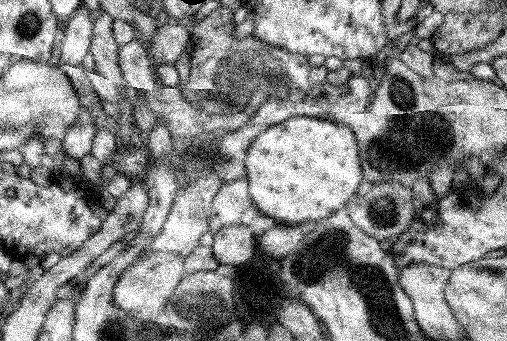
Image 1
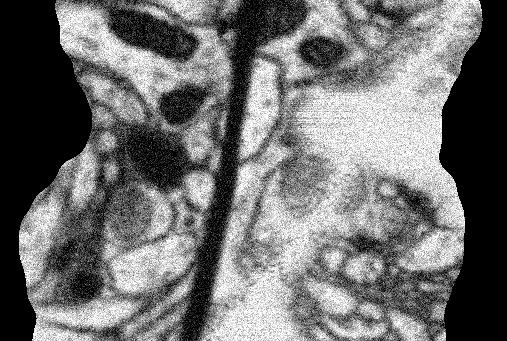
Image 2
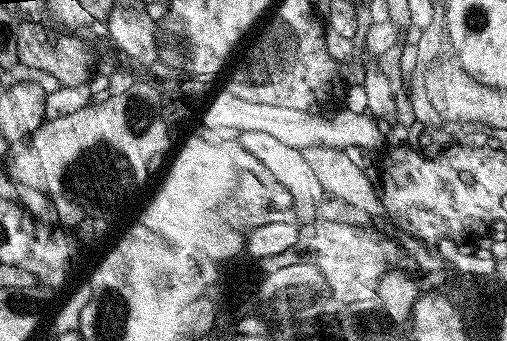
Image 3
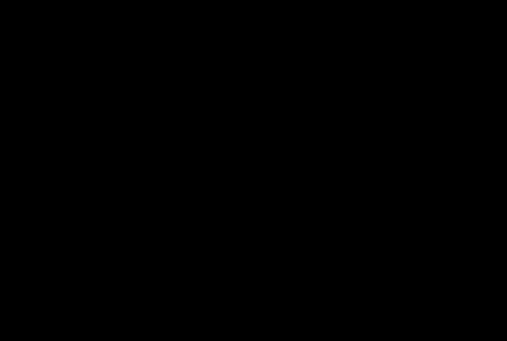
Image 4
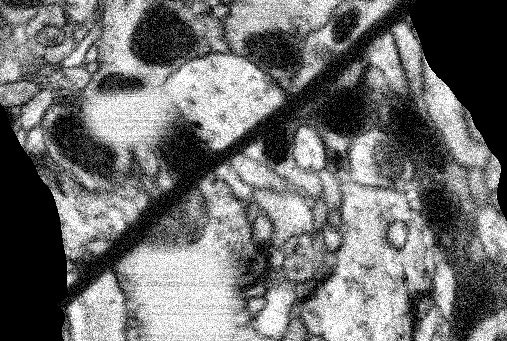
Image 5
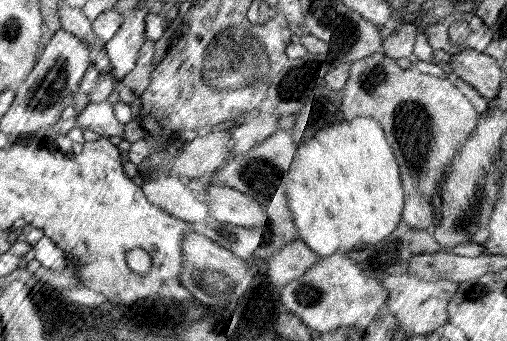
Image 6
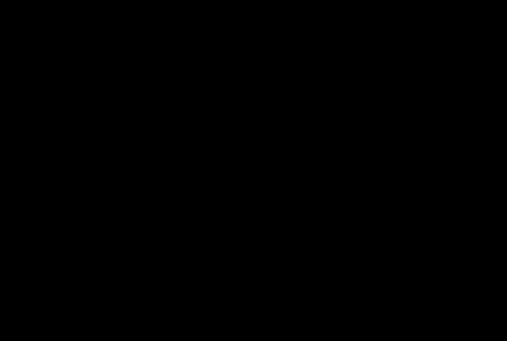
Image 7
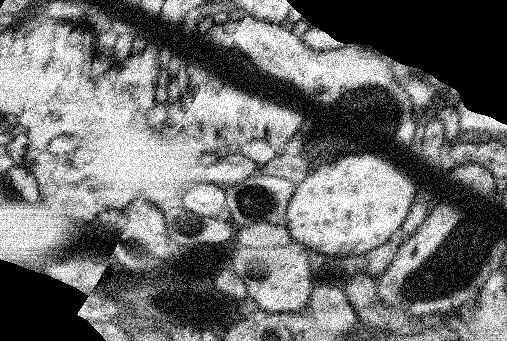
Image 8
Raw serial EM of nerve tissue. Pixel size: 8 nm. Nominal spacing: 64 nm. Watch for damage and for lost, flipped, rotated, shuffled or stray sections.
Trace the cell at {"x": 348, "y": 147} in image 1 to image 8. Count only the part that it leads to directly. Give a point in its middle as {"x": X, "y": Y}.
{"x": 350, "y": 205}

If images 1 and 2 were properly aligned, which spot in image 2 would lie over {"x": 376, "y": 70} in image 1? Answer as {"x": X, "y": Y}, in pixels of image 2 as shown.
{"x": 339, "y": 76}

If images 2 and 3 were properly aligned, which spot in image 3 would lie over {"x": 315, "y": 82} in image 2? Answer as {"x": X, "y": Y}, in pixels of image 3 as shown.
{"x": 165, "y": 120}

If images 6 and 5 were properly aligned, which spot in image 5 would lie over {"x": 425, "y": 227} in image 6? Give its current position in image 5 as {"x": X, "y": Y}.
{"x": 222, "y": 20}

